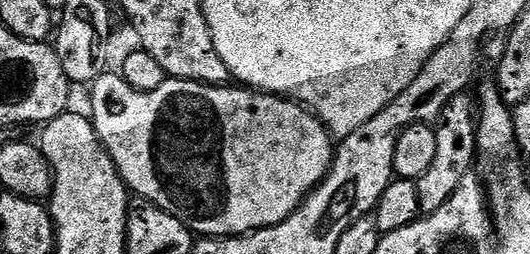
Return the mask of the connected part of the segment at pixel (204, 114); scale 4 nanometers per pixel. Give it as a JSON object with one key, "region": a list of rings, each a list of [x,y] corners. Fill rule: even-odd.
{"region":[[[106,73],[104,75],[100,75],[100,77],[92,83],[91,91],[93,91],[93,111],[91,110],[93,128],[96,129],[97,136],[101,138],[101,145],[105,148],[105,152],[112,157],[113,164],[117,167],[117,172],[121,174],[121,179],[125,183],[125,186],[129,188],[130,192],[132,192],[134,196],[142,195],[142,197],[145,198],[142,200],[144,200],[146,204],[154,207],[161,207],[167,213],[174,215],[180,223],[184,223],[190,231],[201,237],[244,237],[254,231],[262,231],[264,227],[274,227],[275,225],[279,225],[287,217],[294,215],[297,208],[304,203],[305,198],[307,198],[320,183],[325,182],[325,177],[328,175],[330,167],[333,166],[333,158],[335,156],[335,143],[333,145],[333,142],[335,142],[335,139],[329,128],[326,127],[312,111],[302,106],[302,104],[294,100],[284,98],[280,95],[270,95],[264,91],[250,89],[244,85],[222,85],[216,87],[215,85],[207,85],[206,83],[196,83],[195,81],[183,81],[182,79],[171,78],[166,78],[165,83],[163,85],[159,85],[159,89],[155,89],[151,93],[139,93],[135,89],[131,89],[131,85],[127,85],[127,81],[121,78],[120,74],[117,73]]]}

